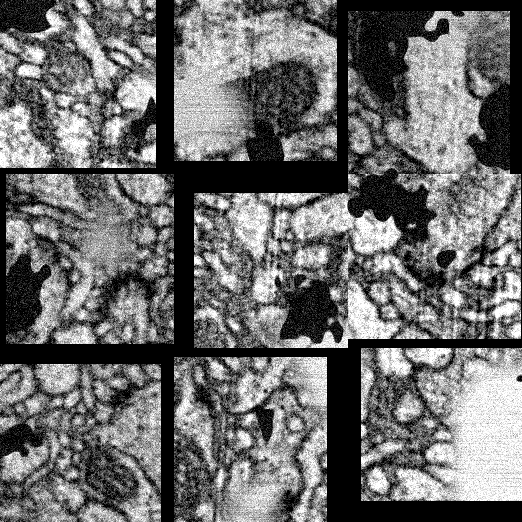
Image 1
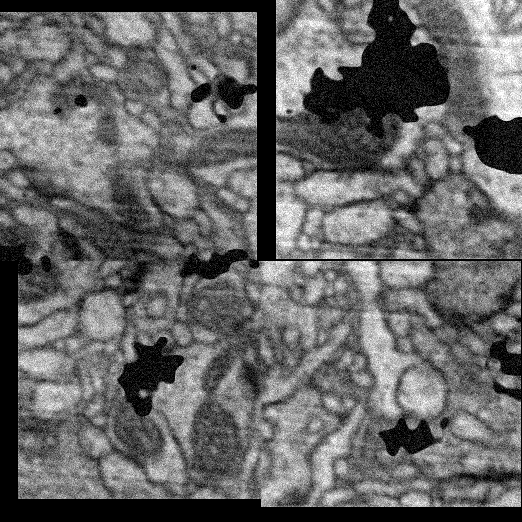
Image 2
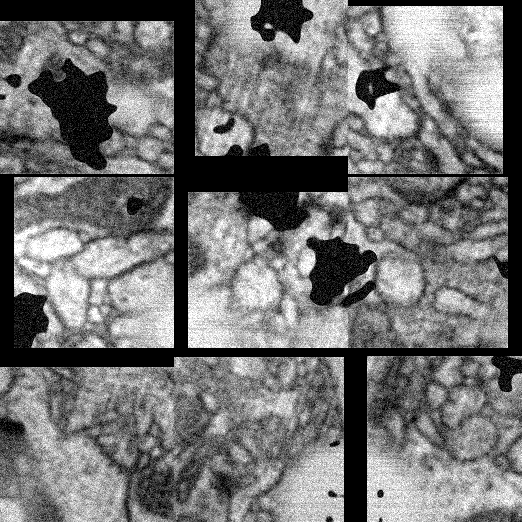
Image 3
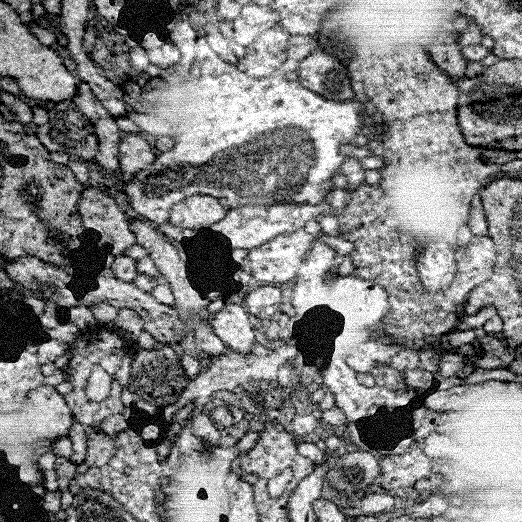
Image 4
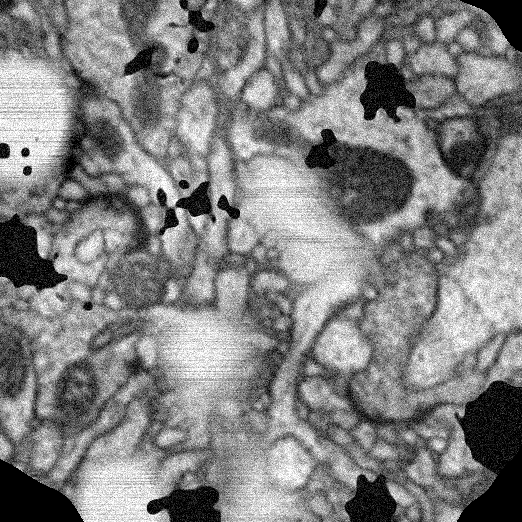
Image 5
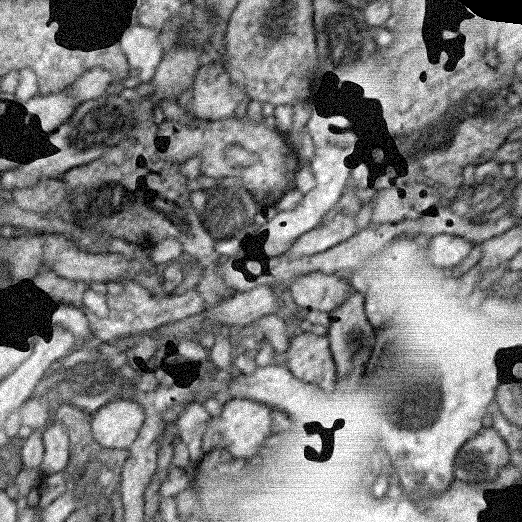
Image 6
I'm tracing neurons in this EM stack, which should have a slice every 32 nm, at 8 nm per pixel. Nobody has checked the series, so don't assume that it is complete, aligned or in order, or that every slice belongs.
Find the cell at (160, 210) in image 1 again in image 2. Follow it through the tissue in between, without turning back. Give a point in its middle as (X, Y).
(187, 231)

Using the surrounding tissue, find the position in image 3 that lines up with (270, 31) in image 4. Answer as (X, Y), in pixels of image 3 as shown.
(479, 415)

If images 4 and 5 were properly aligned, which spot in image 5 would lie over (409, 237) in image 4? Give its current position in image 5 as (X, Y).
(425, 324)

